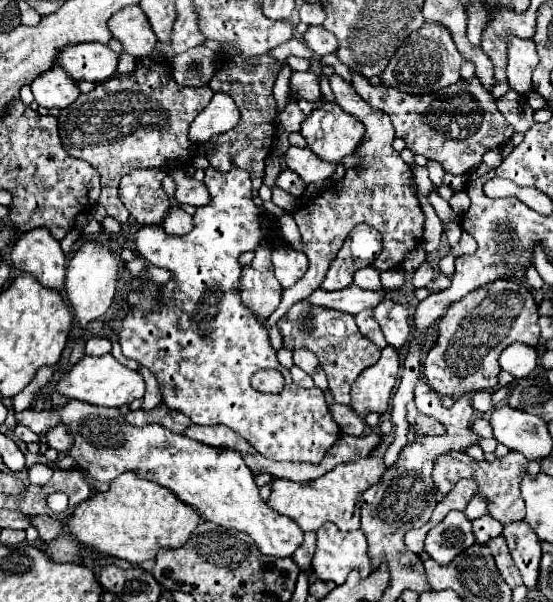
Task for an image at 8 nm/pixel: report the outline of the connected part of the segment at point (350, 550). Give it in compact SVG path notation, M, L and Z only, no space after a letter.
M331 522L327 526L321 526L317 530L317 550L313 554L313 570L315 570L317 578L321 578L321 580L333 580L335 584L343 584L353 568L359 568L363 578L369 576L369 572L373 570L371 568L371 558L367 554L365 534L361 530L343 534L337 526L331 526Z

